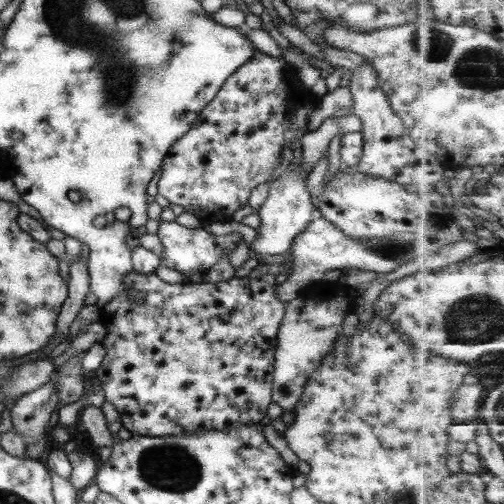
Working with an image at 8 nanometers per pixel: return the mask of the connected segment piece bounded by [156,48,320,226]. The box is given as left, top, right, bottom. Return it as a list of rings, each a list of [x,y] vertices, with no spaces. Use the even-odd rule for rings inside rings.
[[[254,48],[254,55],[225,79],[225,82],[221,84],[215,96],[211,99],[211,102],[205,104],[203,110],[197,114],[196,120],[193,120],[193,124],[190,124],[191,128],[189,128],[189,132],[185,132],[185,136],[177,138],[175,144],[169,145],[169,150],[165,153],[160,166],[159,179],[156,183],[157,195],[163,197],[168,203],[182,206],[185,212],[192,214],[197,220],[200,220],[201,226],[204,224],[213,224],[213,222],[231,220],[231,214],[247,204],[247,197],[251,194],[255,186],[271,180],[269,175],[271,175],[273,170],[277,169],[277,166],[273,169],[273,164],[278,162],[279,165],[281,161],[281,147],[287,146],[291,148],[291,143],[298,142],[299,138],[301,138],[305,132],[311,132],[311,130],[306,128],[306,124],[309,122],[309,115],[313,112],[311,109],[313,102],[319,105],[320,97],[312,96],[312,94],[309,94],[307,90],[302,87],[302,84],[298,81],[294,73],[293,66],[287,64],[284,60],[271,58]]]

